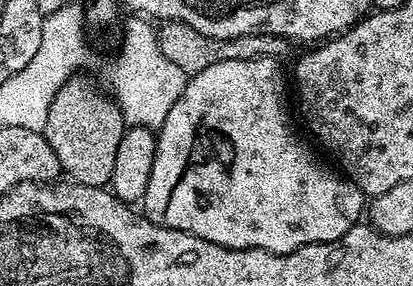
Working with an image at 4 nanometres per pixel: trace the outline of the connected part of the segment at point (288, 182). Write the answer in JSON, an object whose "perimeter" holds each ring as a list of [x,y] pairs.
{"perimeter":[[[279,59],[218,61],[218,65],[202,69],[202,73],[191,76],[185,82],[182,97],[174,101],[174,109],[166,113],[166,121],[159,127],[156,136],[154,169],[150,169],[150,185],[146,185],[146,193],[142,200],[143,214],[150,222],[185,231],[206,241],[214,241],[214,245],[226,245],[230,249],[266,249],[279,255],[288,255],[294,249],[302,249],[308,243],[334,241],[361,222],[366,211],[364,192],[359,191],[351,179],[341,177],[335,170],[332,172],[326,164],[319,163],[315,153],[296,136],[296,131],[288,120],[288,95],[284,92],[284,71],[280,67],[283,66]]]}

